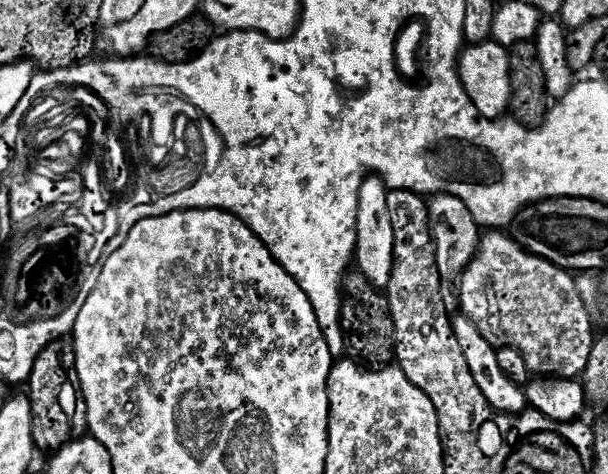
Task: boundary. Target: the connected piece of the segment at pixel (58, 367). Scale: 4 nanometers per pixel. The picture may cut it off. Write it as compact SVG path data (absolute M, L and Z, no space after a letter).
M62 339L51 343L35 359L35 367L27 382L27 396L31 403L31 431L33 443L38 450L52 455L68 445L75 435L81 435L89 428L87 403L79 383L77 356L72 340Z

